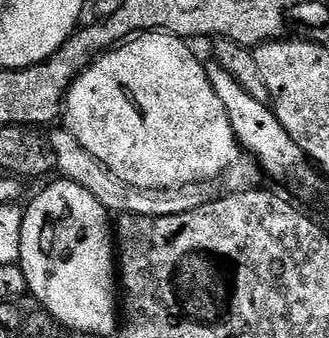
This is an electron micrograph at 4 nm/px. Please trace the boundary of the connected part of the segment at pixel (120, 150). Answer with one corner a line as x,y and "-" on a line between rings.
164,32
138,34
136,38
118,46
116,50
110,50
108,54
104,54
96,62
92,62
74,80
65,97
63,107
64,129
69,130
71,136
75,136
75,140
79,140
79,144
83,144
83,148
87,148
87,152
91,152
91,156
95,156
95,160
99,160
99,164
111,168
111,172
115,172
115,176
127,180
127,184
135,184
135,188
170,190
196,182
205,184
210,181
208,178
220,179
223,172
228,170
230,164
237,161
239,157
237,137
231,128
231,120
227,120
227,111
223,109
219,96
215,96
215,88
211,88
211,80
207,80
203,62
200,62
193,55
193,50
189,46
192,45
186,39
177,38
174,34

